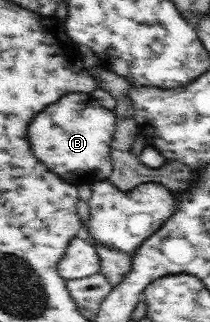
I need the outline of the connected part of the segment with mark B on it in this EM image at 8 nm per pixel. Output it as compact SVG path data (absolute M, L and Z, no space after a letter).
M72 92L49 104L29 124L29 143L35 158L76 187L106 180L113 172L111 143L117 127L115 111L103 108L91 93Z

